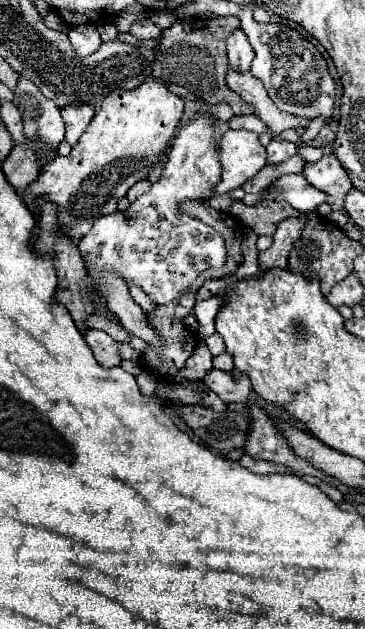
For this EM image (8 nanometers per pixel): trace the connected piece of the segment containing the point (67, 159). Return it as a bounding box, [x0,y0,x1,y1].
[23,80,183,242]

